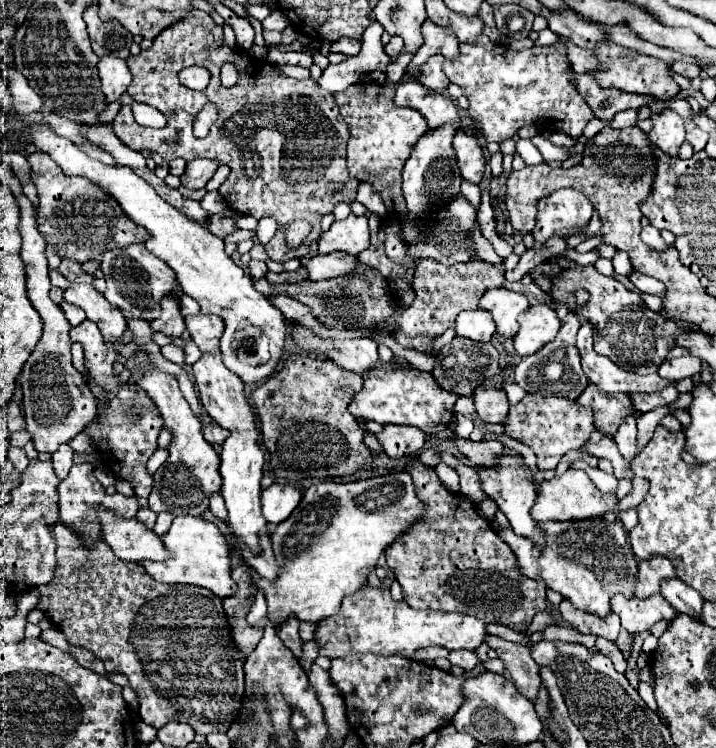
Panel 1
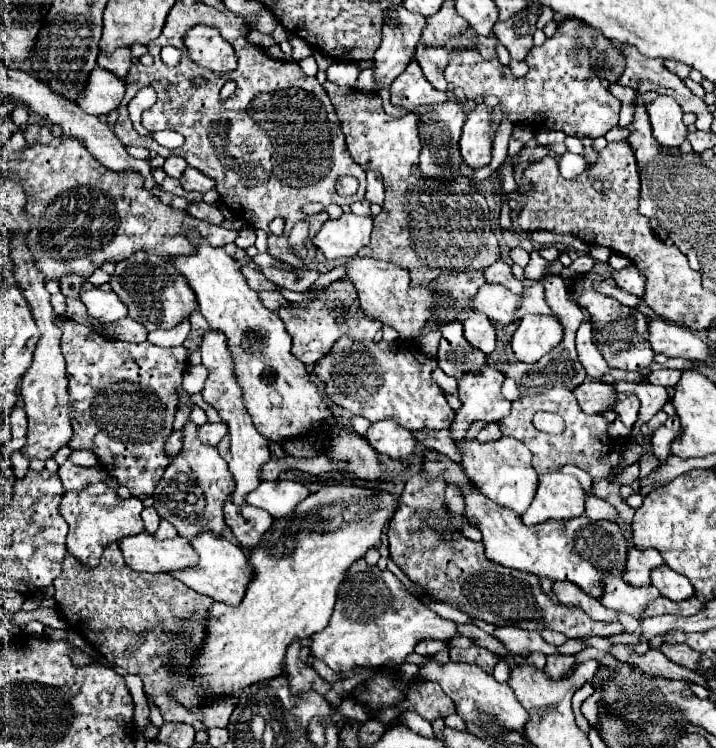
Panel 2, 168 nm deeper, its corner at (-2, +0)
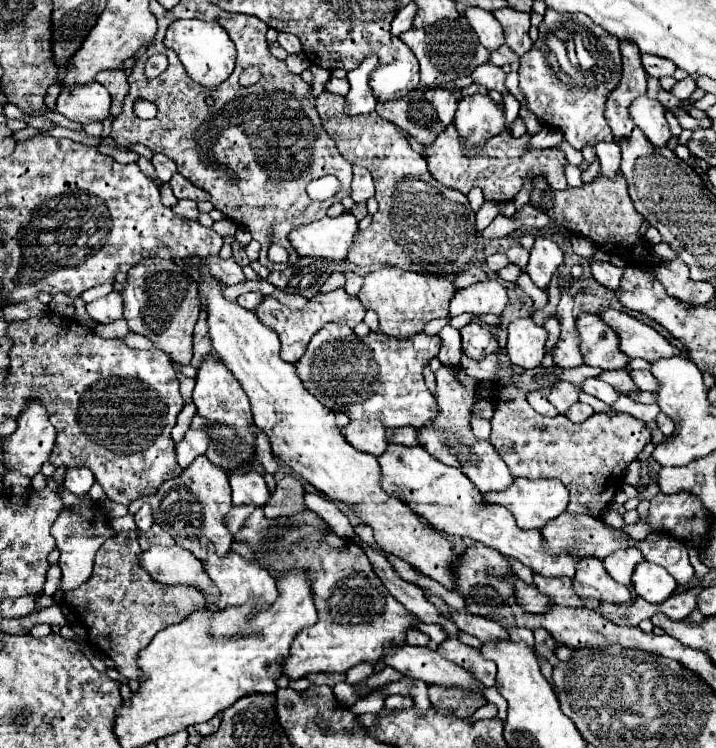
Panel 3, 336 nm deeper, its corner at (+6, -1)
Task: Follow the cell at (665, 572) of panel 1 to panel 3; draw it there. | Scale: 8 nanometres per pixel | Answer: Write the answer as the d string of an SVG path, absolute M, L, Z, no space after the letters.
M627 547L627 549L619 549L617 553L611 553L609 557L603 559L603 565L607 569L607 573L623 585L631 583L631 575L635 571L635 567L645 561L643 553L637 547Z

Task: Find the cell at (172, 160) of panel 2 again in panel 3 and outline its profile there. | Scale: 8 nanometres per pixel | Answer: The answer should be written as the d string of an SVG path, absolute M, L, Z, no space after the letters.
M153 155L151 163L153 163L153 167L155 167L155 171L163 183L167 183L177 173L177 165L165 155Z

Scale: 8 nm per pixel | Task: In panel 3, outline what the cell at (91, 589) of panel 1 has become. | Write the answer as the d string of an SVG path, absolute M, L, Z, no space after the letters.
M125 531L107 539L95 557L91 577L77 589L63 593L63 603L73 609L79 623L87 629L87 639L95 649L115 663L115 669L127 679L141 679L137 655L145 649L157 631L171 623L181 623L189 613L205 607L205 597L193 587L161 585L145 573L133 551L139 549L137 531Z

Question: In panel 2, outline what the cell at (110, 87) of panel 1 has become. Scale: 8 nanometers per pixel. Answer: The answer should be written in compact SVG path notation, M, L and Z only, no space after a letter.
M97 66L89 76L85 92L77 96L75 104L81 106L87 114L101 116L115 110L121 104L123 94L125 94L125 82Z

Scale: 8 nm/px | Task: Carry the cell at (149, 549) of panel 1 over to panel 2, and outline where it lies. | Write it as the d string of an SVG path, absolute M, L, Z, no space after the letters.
M141 532L119 540L119 544L127 566L137 572L175 572L193 568L199 560L193 546L181 536L159 542L151 534Z

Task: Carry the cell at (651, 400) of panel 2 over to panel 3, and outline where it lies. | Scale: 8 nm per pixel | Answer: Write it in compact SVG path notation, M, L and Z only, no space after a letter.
M623 369L623 371L603 371L603 373L599 375L599 379L607 381L615 391L619 391L619 393L623 393L623 395L639 393L639 391L637 391L637 385L633 383L631 375L629 375L625 369Z

